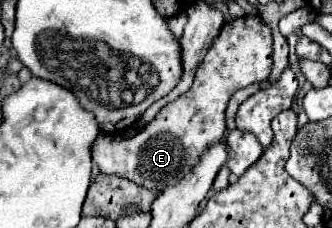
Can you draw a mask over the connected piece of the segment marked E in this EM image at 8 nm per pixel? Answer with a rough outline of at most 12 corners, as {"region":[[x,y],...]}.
{"region":[[260,16],[230,20],[194,84],[92,160],[148,190],[178,184],[226,132],[230,96],[272,70]]}

